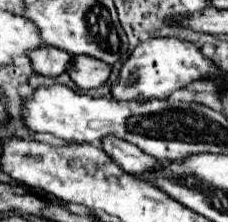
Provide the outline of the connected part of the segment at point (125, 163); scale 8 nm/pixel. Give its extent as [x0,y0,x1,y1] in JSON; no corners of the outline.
[100,135,160,175]

